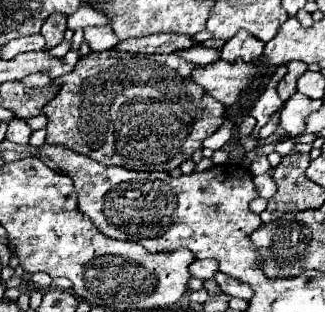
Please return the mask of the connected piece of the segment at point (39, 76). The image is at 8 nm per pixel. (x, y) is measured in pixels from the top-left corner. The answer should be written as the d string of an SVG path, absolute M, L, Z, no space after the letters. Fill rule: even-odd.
M37 72L37 73L28 75L24 79L22 79L22 82L27 87L38 88L38 87L44 87L50 84L51 79L46 72Z

